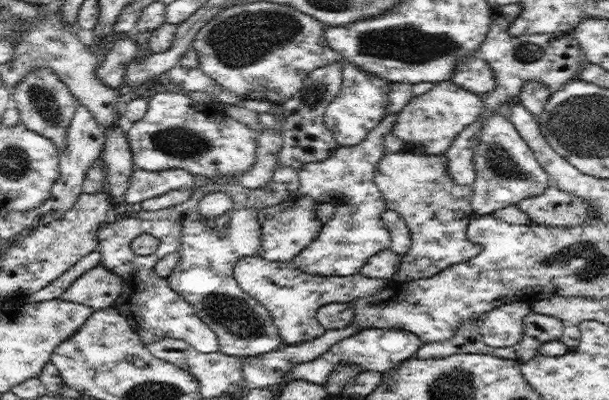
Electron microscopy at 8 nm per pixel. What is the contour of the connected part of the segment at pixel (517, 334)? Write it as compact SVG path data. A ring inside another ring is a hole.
M525 302L505 304L489 311L478 323L482 340L491 347L512 347L524 335L524 317L531 312Z

